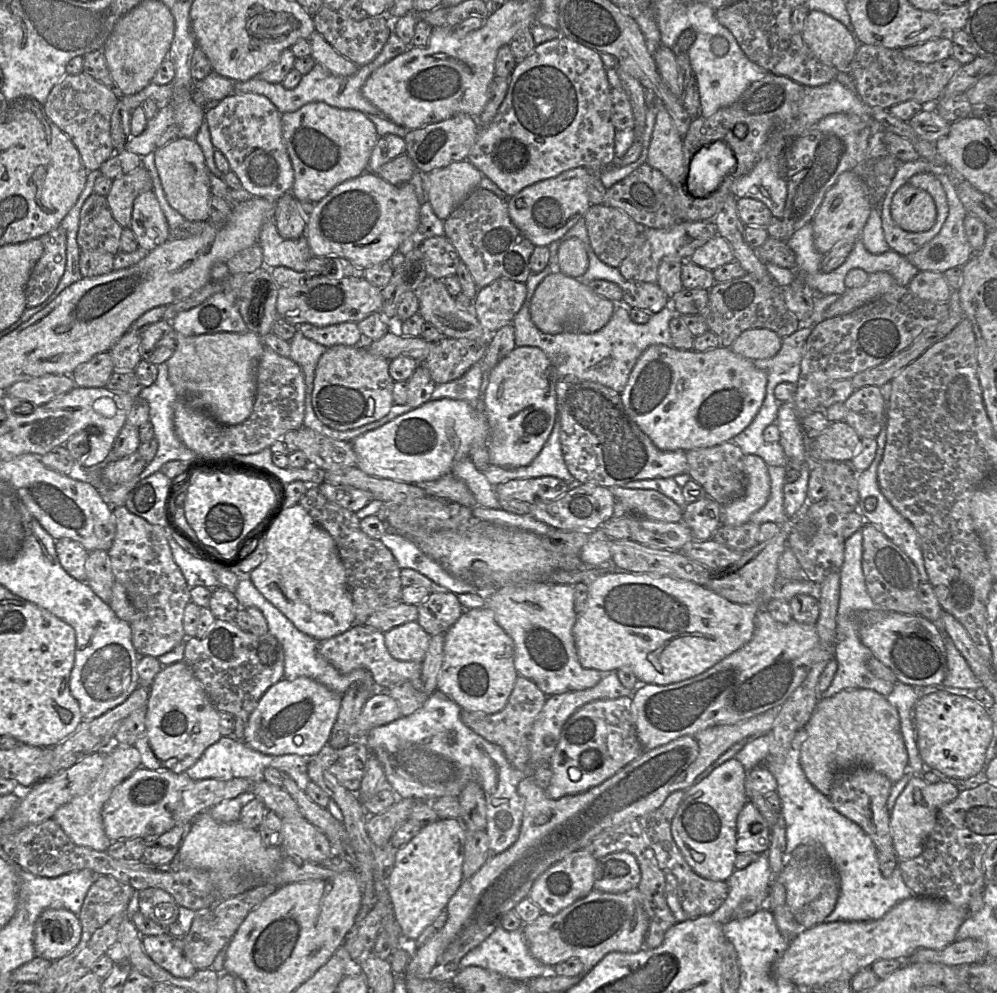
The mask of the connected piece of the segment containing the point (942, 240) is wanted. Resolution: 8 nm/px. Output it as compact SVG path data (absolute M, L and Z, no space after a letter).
M937 174L936 176L946 192L949 206L948 217L941 231L931 241L926 243L918 251L905 257L920 271L938 271L943 273L950 268L965 265L972 257L973 250L964 229L964 219L968 211L957 195L955 184L947 174Z

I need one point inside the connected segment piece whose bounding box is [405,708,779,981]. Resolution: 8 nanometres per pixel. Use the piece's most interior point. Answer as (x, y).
(551, 829)

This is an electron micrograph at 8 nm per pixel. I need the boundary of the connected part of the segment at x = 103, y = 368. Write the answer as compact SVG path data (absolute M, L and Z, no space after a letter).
M102 352L78 366L71 376L77 387L103 388L114 371L110 352Z

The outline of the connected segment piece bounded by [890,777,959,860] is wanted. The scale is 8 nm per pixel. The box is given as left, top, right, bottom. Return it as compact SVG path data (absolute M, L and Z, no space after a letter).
M912 777L897 798L890 813L890 831L895 854L899 860L918 857L924 850L925 843L932 833L937 813L947 803L957 798L956 786L939 781L927 783L922 777Z

